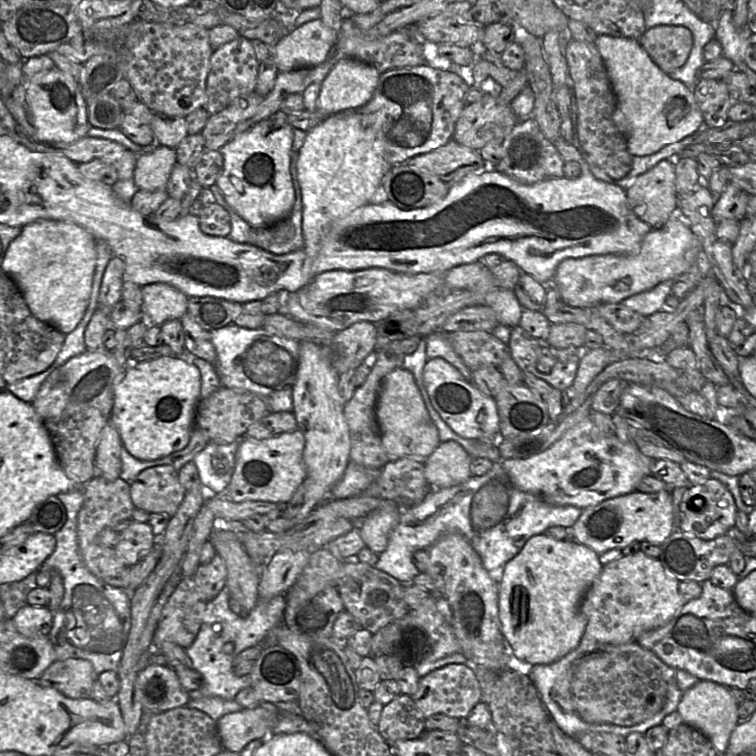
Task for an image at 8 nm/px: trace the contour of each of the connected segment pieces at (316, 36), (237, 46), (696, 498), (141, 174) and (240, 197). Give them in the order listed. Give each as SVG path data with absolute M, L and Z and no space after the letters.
M315 19L296 27L284 36L273 48L271 55L279 71L290 71L300 67L315 66L331 55L336 44L336 32L326 26L322 19Z
M242 35L222 44L213 51L206 78L206 101L202 108L210 115L216 114L236 99L254 91L259 62L256 58L252 40Z
M709 478L702 484L690 485L682 496L677 530L704 540L725 535L735 526L738 508L732 493L717 479Z
M155 145L138 154L134 182L139 190L166 189L170 174L177 163L176 149Z
M284 118L261 120L221 149L223 169L216 185L227 203L253 228L269 227L292 212L295 190L290 172L294 128Z

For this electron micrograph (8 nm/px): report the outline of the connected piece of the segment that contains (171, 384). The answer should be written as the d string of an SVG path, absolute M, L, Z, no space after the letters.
M178 357L139 362L116 376L110 421L118 430L122 445L133 457L143 461L155 460L187 446L194 428L196 407L201 399L200 378L200 371L194 364Z

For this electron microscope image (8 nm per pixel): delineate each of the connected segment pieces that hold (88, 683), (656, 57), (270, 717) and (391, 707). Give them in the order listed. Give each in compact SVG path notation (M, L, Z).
M70 658L53 662L37 680L70 698L91 698L92 686L98 675L91 662Z
M656 25L646 29L638 42L651 60L666 74L687 60L693 36L689 29L677 25Z
M261 704L222 716L216 723L223 748L240 753L251 741L274 736L272 730L276 716Z
M399 695L383 707L377 727L380 735L390 745L398 740L415 740L425 729L423 713L408 695Z

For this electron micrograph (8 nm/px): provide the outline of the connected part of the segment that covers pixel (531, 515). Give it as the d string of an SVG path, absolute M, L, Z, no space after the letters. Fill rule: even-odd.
M422 339L417 349L404 357L402 368L414 375L429 415L438 428L441 443L455 441L472 460L489 459L494 465L483 476L471 476L466 482L449 488L433 489L417 506L401 509L399 522L389 534L388 547L379 554L379 560L374 567L393 576L403 585L412 584L413 579L420 573L413 563L414 552L428 549L446 534L463 535L490 573L504 567L531 537L544 534L552 526L571 528L583 512L583 509L573 505L552 505L538 495L519 490L502 467L498 446L479 439L463 438L455 433L435 410L425 388L423 370L427 360L426 341Z

